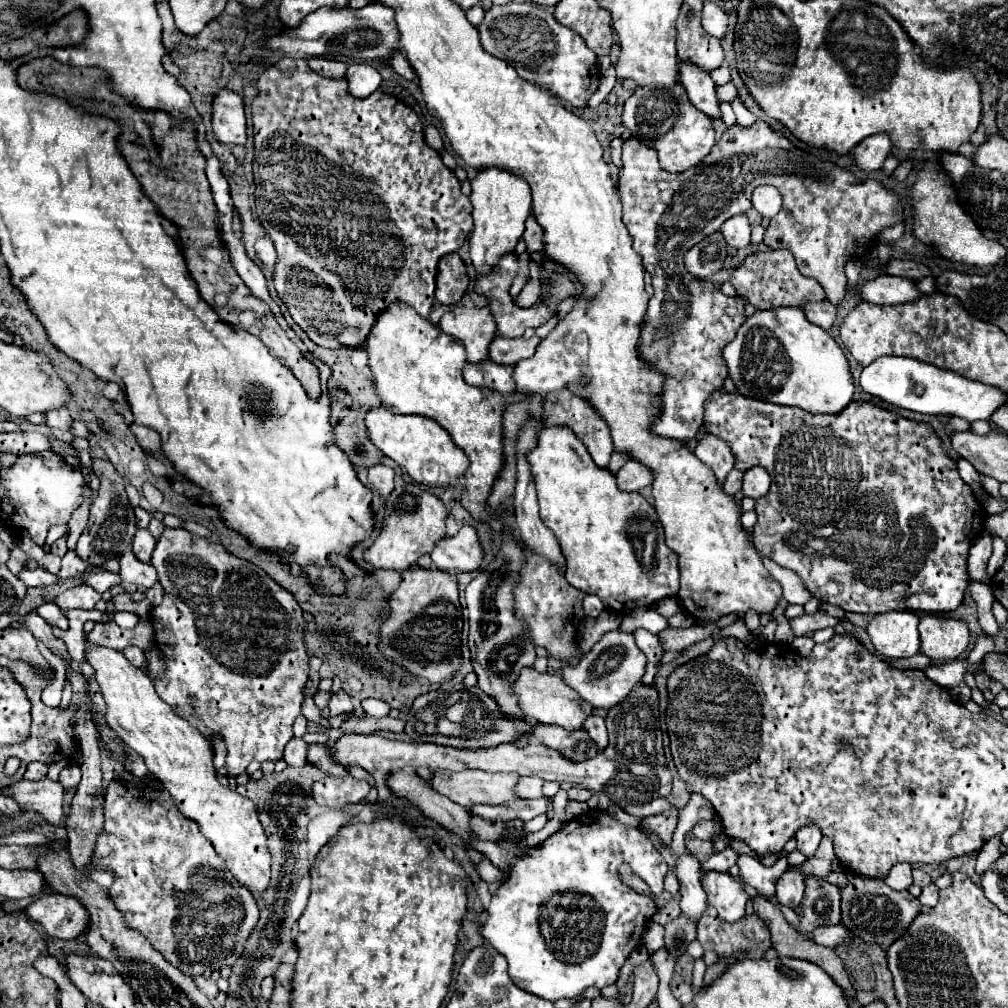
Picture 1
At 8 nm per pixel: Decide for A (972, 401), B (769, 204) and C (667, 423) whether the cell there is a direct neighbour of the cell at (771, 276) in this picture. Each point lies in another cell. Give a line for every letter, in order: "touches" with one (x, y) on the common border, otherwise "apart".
A: apart
B: apart
C: touches (799, 269)

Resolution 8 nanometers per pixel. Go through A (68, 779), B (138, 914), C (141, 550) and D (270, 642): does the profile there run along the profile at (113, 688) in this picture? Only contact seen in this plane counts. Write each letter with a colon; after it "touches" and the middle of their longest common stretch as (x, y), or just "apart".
A: apart
B: touches (208, 840)
C: apart
D: touches (178, 714)

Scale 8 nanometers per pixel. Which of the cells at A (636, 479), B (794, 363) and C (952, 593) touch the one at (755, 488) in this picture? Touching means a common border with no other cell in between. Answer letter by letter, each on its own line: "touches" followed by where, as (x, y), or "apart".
A: apart
B: apart
C: touches (767, 472)

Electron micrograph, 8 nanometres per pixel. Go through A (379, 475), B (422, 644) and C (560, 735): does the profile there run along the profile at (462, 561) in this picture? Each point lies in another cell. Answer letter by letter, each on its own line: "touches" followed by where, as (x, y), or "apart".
A: apart
B: touches (444, 571)
C: apart

